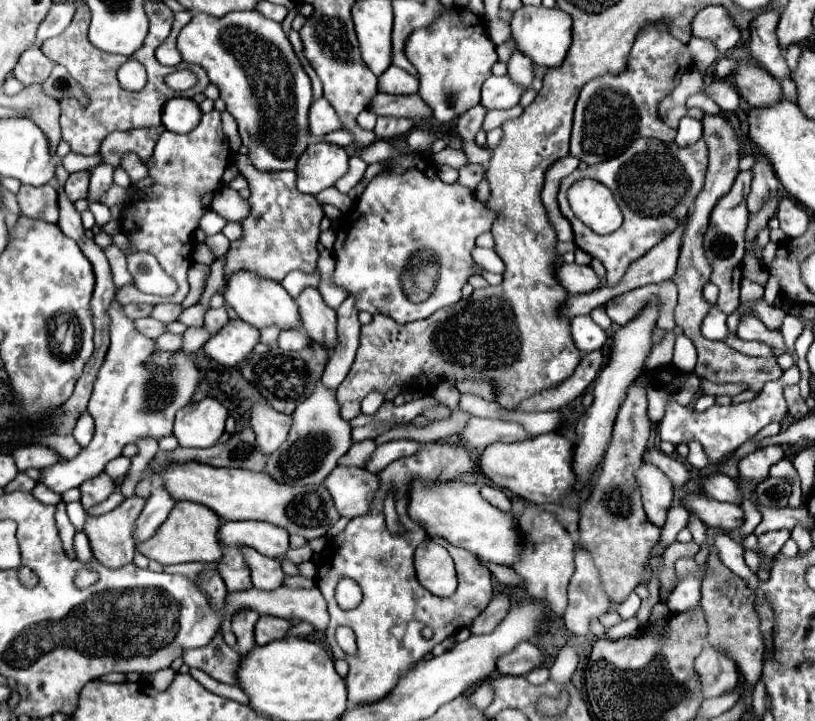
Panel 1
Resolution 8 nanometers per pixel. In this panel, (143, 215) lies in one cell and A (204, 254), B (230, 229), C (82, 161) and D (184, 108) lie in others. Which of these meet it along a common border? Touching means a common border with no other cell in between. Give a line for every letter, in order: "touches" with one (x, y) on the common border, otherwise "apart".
A: touches (191, 252)
B: apart
C: apart
D: touches (185, 132)

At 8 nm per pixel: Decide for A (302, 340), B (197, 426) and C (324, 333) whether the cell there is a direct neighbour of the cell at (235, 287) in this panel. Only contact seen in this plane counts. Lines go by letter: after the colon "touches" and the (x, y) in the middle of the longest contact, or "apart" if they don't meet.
A: touches (291, 329)
B: apart
C: touches (299, 313)

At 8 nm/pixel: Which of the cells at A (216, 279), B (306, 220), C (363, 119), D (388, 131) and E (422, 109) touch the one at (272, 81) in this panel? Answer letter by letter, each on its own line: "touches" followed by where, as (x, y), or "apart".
A: apart
B: touches (266, 170)
C: apart
D: apart
E: apart

